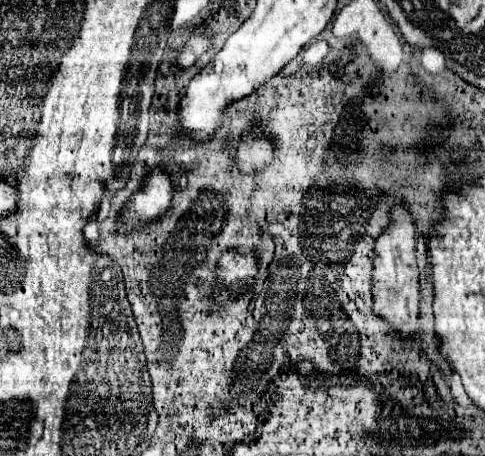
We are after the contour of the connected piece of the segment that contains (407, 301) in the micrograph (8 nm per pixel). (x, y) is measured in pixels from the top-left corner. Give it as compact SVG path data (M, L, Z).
M396 202L392 206L392 224L382 232L382 236L376 240L374 246L376 258L374 258L374 266L372 266L372 292L374 292L374 312L384 318L396 332L400 338L406 336L404 342L408 342L410 336L414 336L414 330L418 328L418 262L416 262L416 226L414 220L408 212L408 208L404 208L404 204Z

